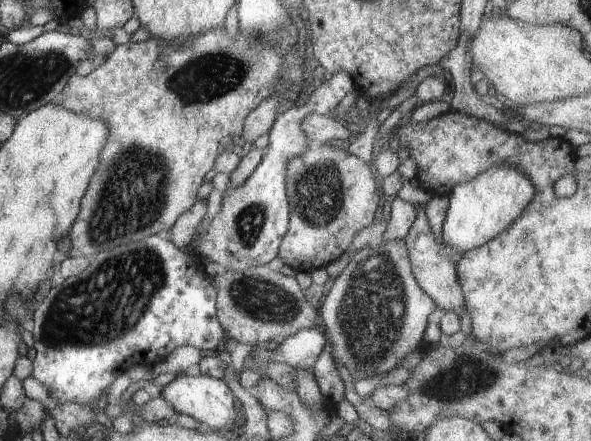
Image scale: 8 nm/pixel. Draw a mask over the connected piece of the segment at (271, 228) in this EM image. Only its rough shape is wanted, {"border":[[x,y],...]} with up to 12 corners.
{"border":[[344,72],[281,109],[268,146],[191,247],[240,272],[276,256],[288,224],[286,163],[314,144],[307,113],[340,117]]}

